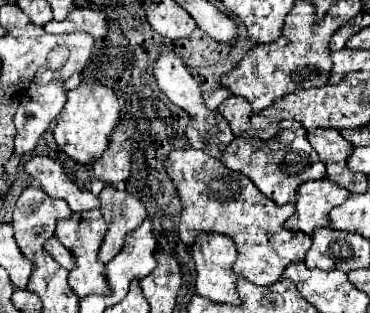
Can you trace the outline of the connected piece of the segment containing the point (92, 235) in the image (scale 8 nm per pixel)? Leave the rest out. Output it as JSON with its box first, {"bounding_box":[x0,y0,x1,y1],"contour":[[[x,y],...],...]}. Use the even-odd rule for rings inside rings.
{"bounding_box":[55,209,111,297],"contour":[[[89,209],[89,211],[83,211],[83,213],[71,213],[69,219],[63,219],[63,221],[57,223],[55,237],[75,257],[75,269],[69,271],[69,285],[79,297],[87,297],[91,293],[97,293],[97,295],[109,295],[111,293],[109,287],[107,287],[107,281],[105,281],[105,265],[97,259],[105,231],[107,231],[107,223],[103,221],[99,209]]]}

